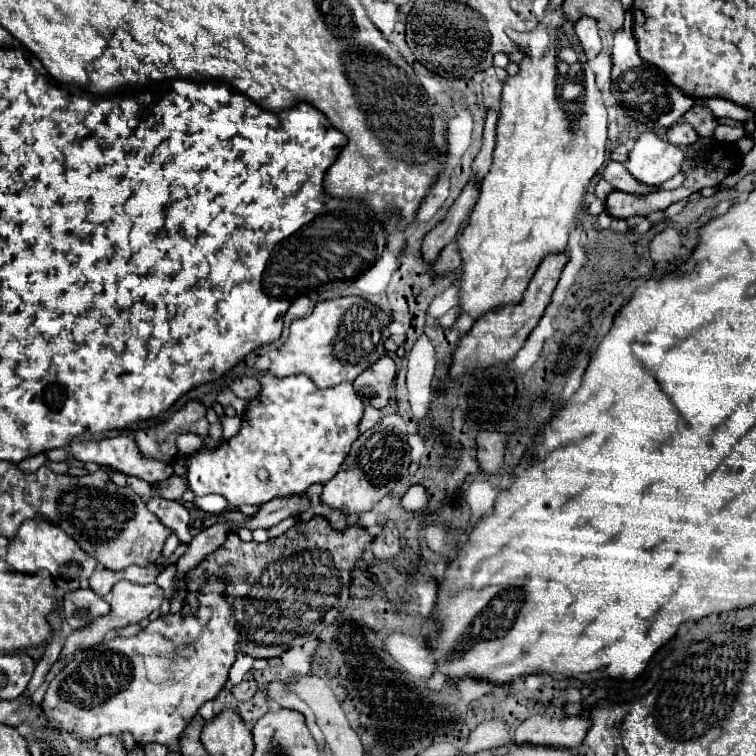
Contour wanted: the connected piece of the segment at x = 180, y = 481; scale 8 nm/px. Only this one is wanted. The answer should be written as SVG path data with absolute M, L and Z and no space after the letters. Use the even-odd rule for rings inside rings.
M175 474L159 484L159 494L167 500L181 500L185 490L187 490L187 480Z

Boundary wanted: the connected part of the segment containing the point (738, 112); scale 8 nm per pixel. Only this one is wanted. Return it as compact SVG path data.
M699 98L697 104L707 106L715 118L727 116L727 118L733 118L739 122L747 122L753 118L753 112L747 112L743 106L737 106L735 102L725 100L725 98Z

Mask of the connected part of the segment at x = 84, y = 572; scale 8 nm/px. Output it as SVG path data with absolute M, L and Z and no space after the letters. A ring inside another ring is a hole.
M45 520L23 522L23 526L15 534L15 538L9 542L5 560L9 562L11 568L15 568L17 572L23 572L23 574L35 574L41 568L49 570L49 574L57 582L61 596L75 592L77 588L81 588L83 582L87 586L87 580L91 578L95 564L97 564L89 554L85 554L79 548L79 544L75 544L73 538L67 538L67 534L63 534L63 530L59 530L59 526L49 524Z

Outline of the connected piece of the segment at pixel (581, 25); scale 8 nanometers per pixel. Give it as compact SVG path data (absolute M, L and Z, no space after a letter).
M581 18L575 24L575 34L585 50L587 60L593 60L601 52L601 38L599 38L599 30L597 30L597 22L593 18Z

